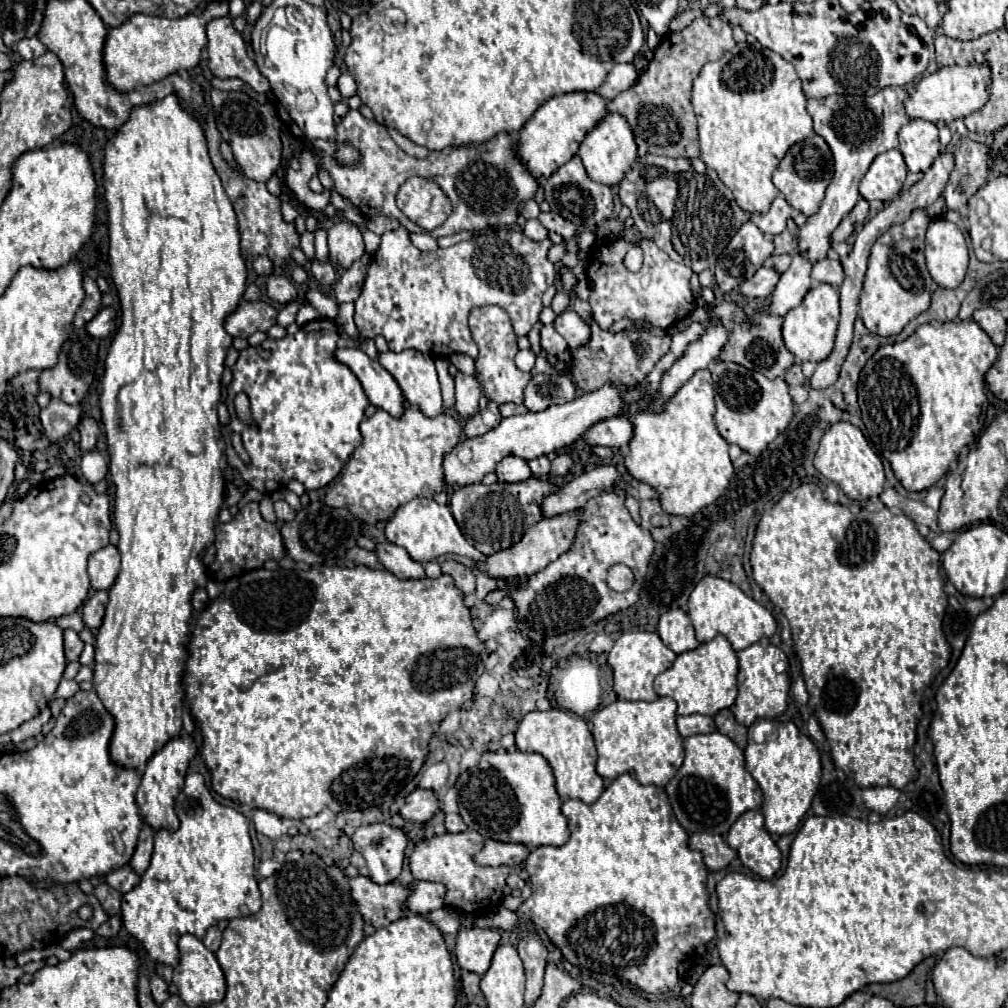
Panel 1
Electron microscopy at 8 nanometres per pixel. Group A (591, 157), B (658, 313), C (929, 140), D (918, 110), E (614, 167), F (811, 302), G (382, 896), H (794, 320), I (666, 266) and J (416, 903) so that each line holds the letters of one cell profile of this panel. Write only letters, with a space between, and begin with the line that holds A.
A E
B I
C
D
F H
G
J

